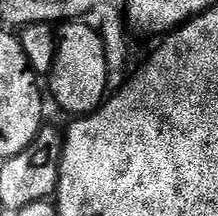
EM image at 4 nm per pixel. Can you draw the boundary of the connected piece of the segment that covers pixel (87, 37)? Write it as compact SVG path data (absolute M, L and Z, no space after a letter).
M83 20L61 24L56 38L56 62L50 74L52 97L71 115L96 112L109 96L104 41Z

